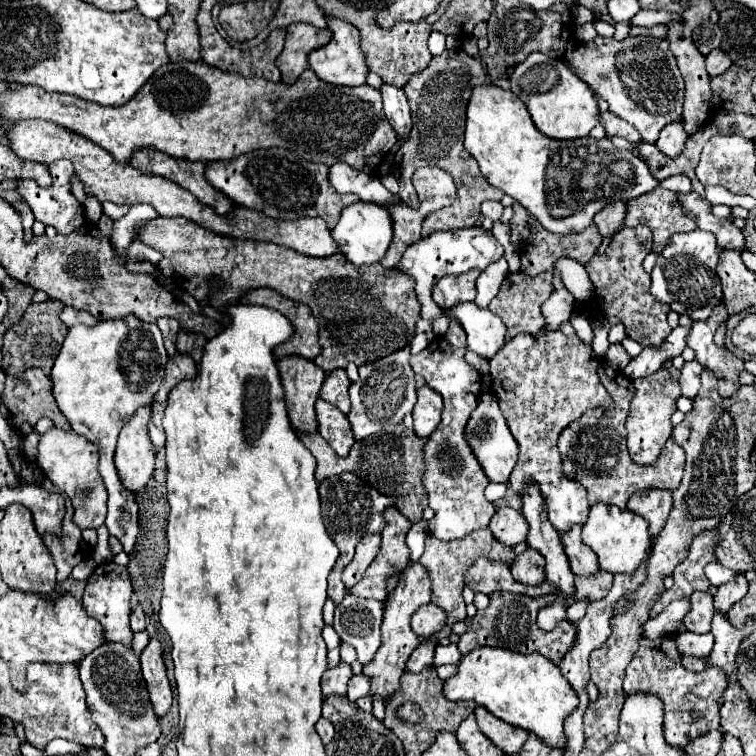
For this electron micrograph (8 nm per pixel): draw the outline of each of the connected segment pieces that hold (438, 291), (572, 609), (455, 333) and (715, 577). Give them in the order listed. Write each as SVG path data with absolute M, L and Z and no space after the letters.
M473 269L467 271L463 275L447 275L443 277L435 287L433 287L433 301L449 311L453 309L453 305L461 303L461 301L473 301L475 299L475 279L479 277L481 271Z
M581 599L581 601L575 601L573 605L569 605L569 609L567 609L567 621L569 621L569 623L577 623L577 621L585 615L585 609L587 609L589 603L591 603L591 601Z
M451 321L449 323L449 329L445 333L445 339L453 345L453 347L465 347L465 331L457 325L457 321Z
M709 563L709 565L705 565L705 575L711 581L711 585L721 585L721 583L731 581L735 573L731 569L723 567L721 563Z

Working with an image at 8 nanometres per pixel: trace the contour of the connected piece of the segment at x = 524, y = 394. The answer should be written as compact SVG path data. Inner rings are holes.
M561 331L545 333L539 339L521 333L489 359L489 371L493 377L491 389L497 395L503 417L519 445L519 459L509 477L509 485L521 493L527 481L535 481L547 503L549 521L559 535L565 535L573 525L583 527L589 513L587 491L577 481L567 479L561 471L557 437L585 411L597 409L599 405L603 409L613 407L607 389L597 377L599 363L601 361L593 355L593 349L583 345L577 335L567 337Z

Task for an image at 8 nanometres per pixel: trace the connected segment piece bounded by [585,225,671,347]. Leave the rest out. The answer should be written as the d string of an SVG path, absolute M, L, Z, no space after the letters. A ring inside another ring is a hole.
M645 225L633 227L633 229L623 227L619 233L615 233L607 251L603 255L595 253L591 261L585 265L595 285L597 301L607 313L609 323L623 323L627 329L627 337L639 341L643 347L661 345L671 333L671 327L667 325L669 307L651 297L649 273L645 273L641 267L641 261L645 259L645 255L651 253L651 243L653 243L653 237L649 227Z

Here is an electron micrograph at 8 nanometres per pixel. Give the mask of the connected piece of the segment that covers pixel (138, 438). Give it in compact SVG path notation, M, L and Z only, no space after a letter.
M149 407L137 409L137 413L123 425L115 451L115 467L129 491L139 491L147 485L155 467L155 447L147 433Z

